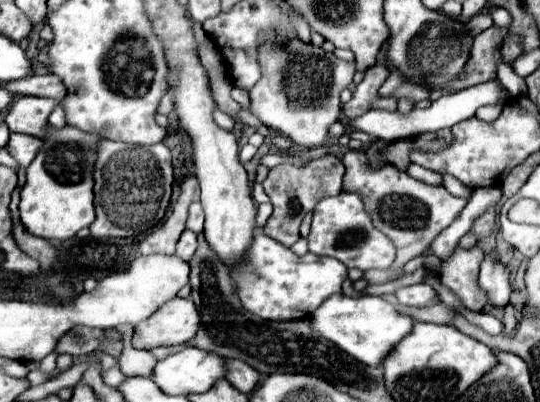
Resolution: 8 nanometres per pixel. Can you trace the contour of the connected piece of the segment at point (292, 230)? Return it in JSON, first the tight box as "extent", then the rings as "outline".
{"extent":[262,153,344,247],"outline":[[[328,153],[320,159],[308,161],[306,165],[282,163],[282,165],[276,165],[274,169],[270,169],[270,173],[262,185],[264,185],[266,195],[270,197],[270,203],[274,205],[274,213],[270,215],[270,219],[266,221],[262,231],[266,231],[268,237],[274,237],[274,241],[278,239],[278,243],[292,247],[300,239],[298,227],[300,227],[304,215],[310,213],[322,197],[332,197],[342,191],[342,175],[344,175],[344,165],[332,153]]]}

